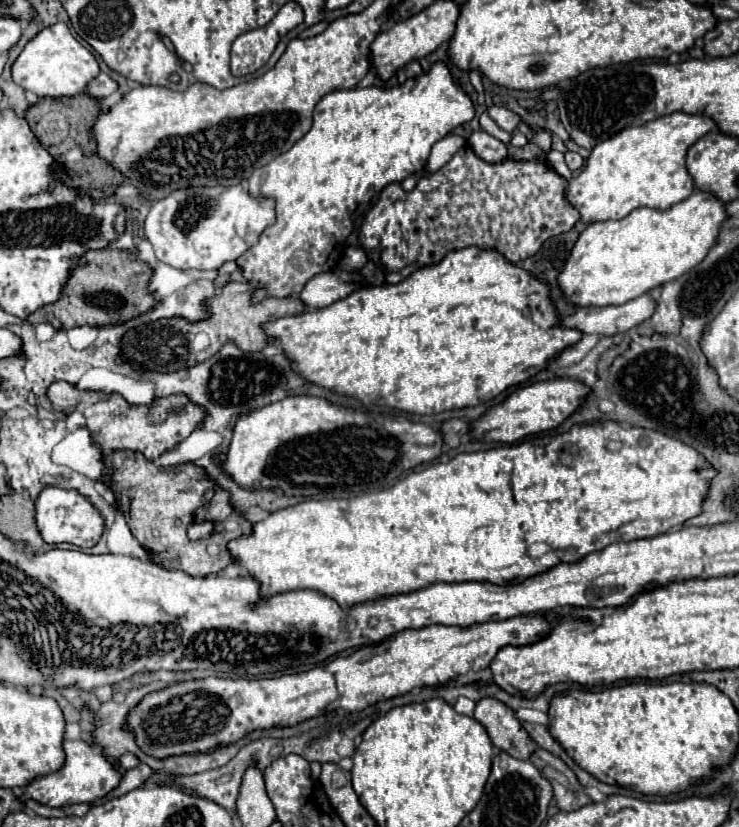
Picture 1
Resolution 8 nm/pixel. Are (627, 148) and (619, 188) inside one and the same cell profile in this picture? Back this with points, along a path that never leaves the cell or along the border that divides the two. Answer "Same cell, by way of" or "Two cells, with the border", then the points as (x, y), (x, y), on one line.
Same cell, by way of (631, 183)

